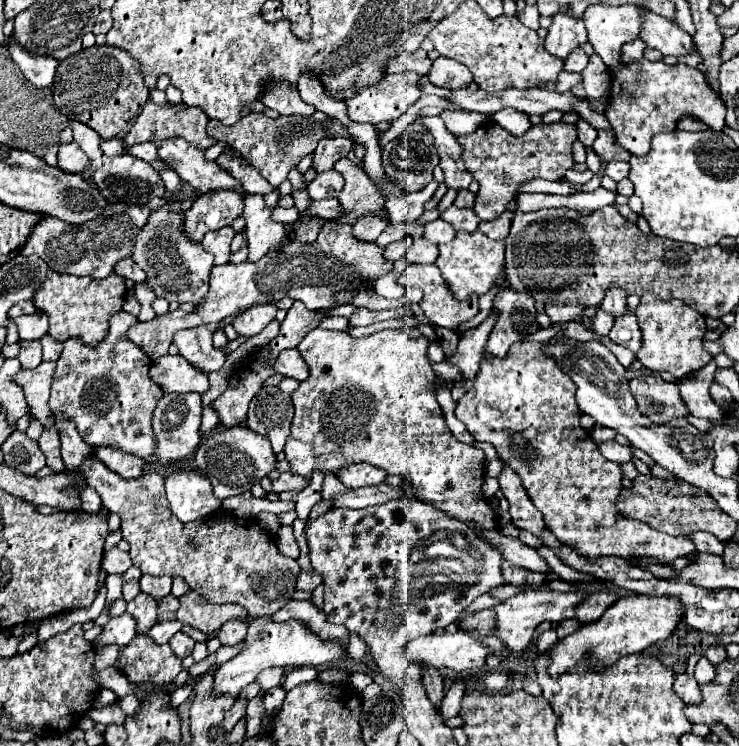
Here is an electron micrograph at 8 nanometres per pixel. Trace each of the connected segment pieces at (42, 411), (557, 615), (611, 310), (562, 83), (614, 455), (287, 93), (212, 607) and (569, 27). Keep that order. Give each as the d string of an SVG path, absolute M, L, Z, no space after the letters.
M42 362L38 368L20 370L14 376L14 382L18 382L24 388L24 396L28 406L32 408L32 416L38 418L44 428L48 428L48 424L54 424L54 416L50 414L48 408L48 394L54 368L56 368L54 362Z
M526 590L520 594L514 594L512 598L504 600L502 604L494 606L494 614L496 614L496 630L494 636L498 636L500 640L504 640L504 644L508 646L508 650L512 650L514 654L520 654L526 650L528 642L534 636L534 630L538 624L542 624L544 620L548 622L560 622L566 618L574 618L574 606L580 604L580 600L584 600L586 592L542 592L542 590Z
M610 288L604 302L600 304L600 308L608 314L612 314L614 318L620 318L626 312L626 294L620 288Z
M562 70L562 72L560 72L560 80L558 80L558 84L556 84L554 90L558 90L558 92L568 92L568 90L574 90L580 82L582 82L582 76L580 76L580 74L570 74L570 72Z
M616 440L604 442L604 444L600 444L598 448L600 448L600 452L602 452L608 460L612 460L612 462L624 464L624 462L632 462L632 460L634 460L632 448L630 448L630 446L622 446L622 444L618 444Z
M272 88L268 96L264 96L264 104L272 110L278 110L284 116L312 116L316 112L314 106L308 106L302 102L298 92L292 92L292 88Z
M194 590L180 598L180 608L176 616L182 624L190 624L204 634L214 634L226 620L246 618L244 608L238 604L212 604Z
M558 14L552 20L554 22L548 28L546 36L546 50L556 58L566 60L574 48L582 46L588 40L584 22L572 20L572 16L568 14Z

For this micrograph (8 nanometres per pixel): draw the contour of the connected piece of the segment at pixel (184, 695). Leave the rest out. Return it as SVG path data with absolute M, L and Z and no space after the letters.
M198 675L193 678L192 683L188 683L184 686L178 687L175 692L171 695L170 705L172 708L178 708L194 691L194 684L200 680Z

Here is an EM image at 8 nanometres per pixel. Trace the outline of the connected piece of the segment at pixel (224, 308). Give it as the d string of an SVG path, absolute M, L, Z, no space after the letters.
M322 220L320 234L314 244L282 244L278 250L262 256L260 262L244 262L244 264L220 264L210 272L210 290L204 298L204 304L194 312L166 312L164 316L156 316L150 322L138 322L130 328L128 338L138 344L152 360L164 356L168 346L172 344L172 336L178 330L194 328L202 324L218 324L228 316L238 316L240 310L248 310L254 304L274 304L284 296L292 300L304 302L308 310L320 310L334 304L332 294L336 290L352 290L356 306L368 310L384 310L396 308L398 302L384 300L374 290L362 292L360 284L366 280L374 288L374 280L388 274L392 264L388 264L382 256L384 248L372 242L360 242L352 236L352 226L340 224L336 220Z

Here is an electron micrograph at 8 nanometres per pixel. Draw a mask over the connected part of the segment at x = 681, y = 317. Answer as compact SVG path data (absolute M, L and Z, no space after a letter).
M646 294L640 298L636 318L642 330L642 348L638 352L642 366L654 372L666 370L676 378L684 378L712 360L712 356L702 348L702 340L706 332L704 316L700 316L700 312L696 312L694 308L686 306L682 300L664 302L656 296Z

